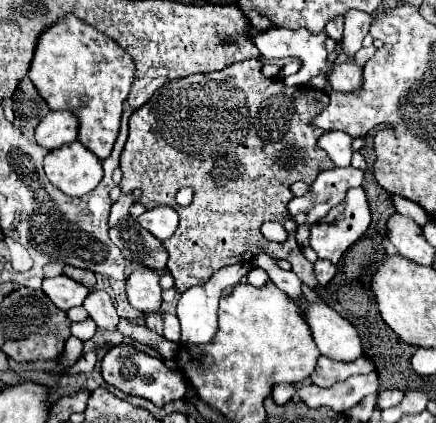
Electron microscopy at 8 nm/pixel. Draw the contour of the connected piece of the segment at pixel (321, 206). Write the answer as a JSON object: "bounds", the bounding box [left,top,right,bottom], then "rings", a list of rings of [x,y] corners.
{"bounds":[287,167,363,227],"rings":[[[333,167],[329,171],[323,171],[315,179],[307,195],[293,197],[289,201],[287,213],[295,219],[297,227],[313,227],[319,223],[319,219],[323,219],[329,213],[329,209],[333,209],[345,199],[351,187],[361,187],[361,183],[363,171],[355,167]]]}

